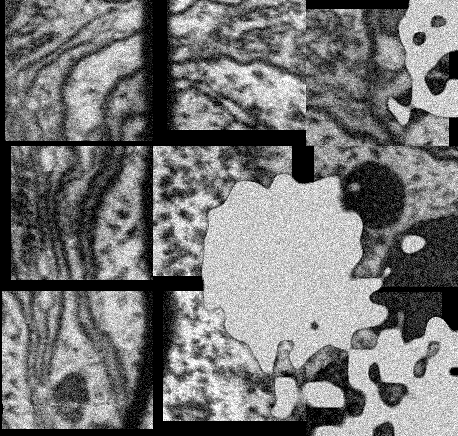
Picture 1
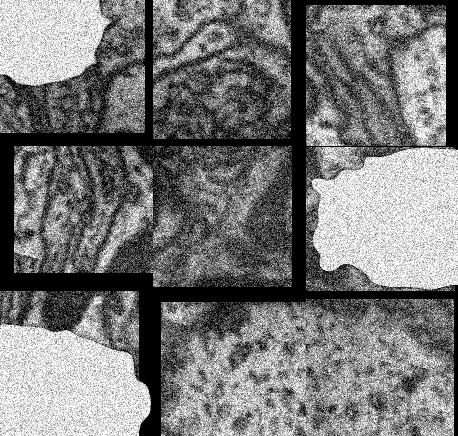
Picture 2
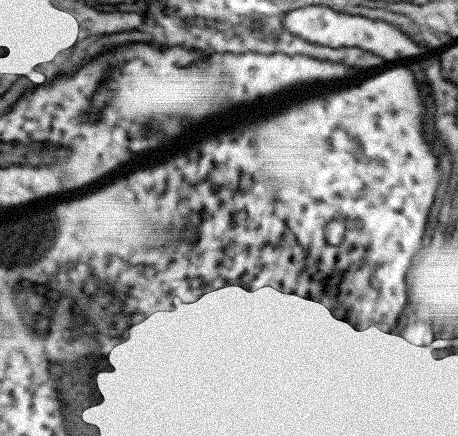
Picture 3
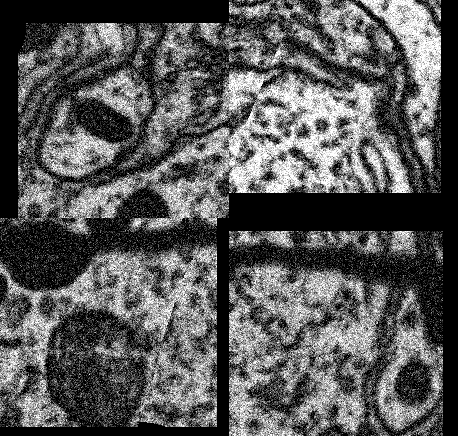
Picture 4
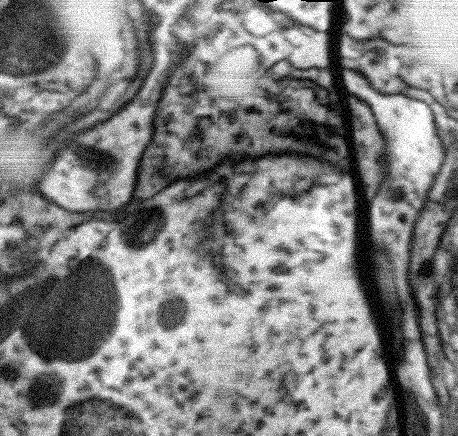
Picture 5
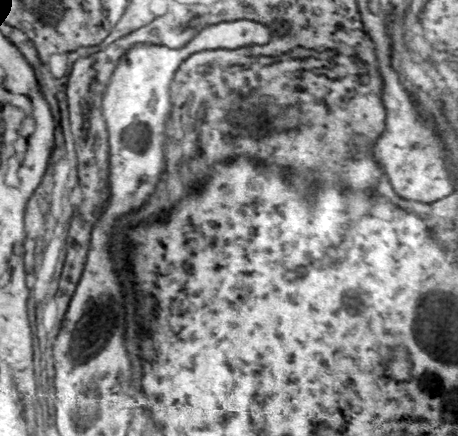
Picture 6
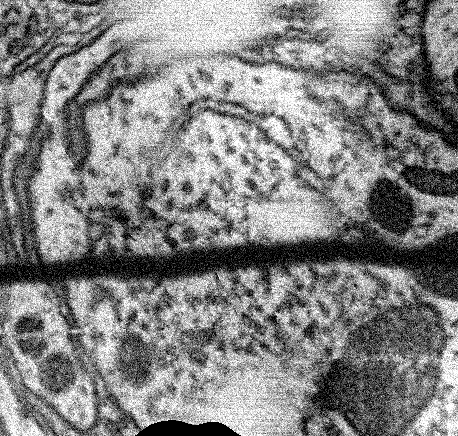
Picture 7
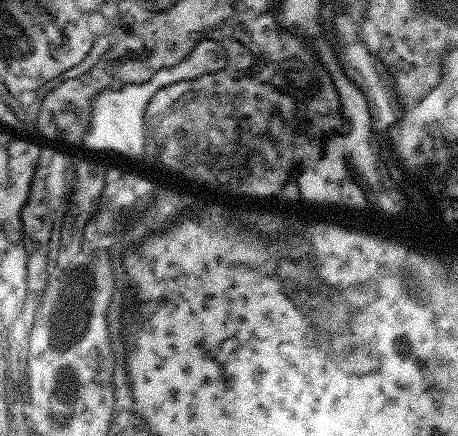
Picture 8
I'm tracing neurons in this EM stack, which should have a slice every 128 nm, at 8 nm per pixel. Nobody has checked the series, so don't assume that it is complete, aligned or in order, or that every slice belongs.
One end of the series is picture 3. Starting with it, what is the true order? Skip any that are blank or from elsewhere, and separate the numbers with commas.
3, 7, 1, 4, 5, 6, 8, 2

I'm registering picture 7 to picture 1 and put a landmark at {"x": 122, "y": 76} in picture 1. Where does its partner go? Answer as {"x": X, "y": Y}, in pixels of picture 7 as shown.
{"x": 101, "y": 78}

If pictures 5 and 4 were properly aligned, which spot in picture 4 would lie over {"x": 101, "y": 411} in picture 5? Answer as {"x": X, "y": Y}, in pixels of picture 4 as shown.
{"x": 84, "y": 340}

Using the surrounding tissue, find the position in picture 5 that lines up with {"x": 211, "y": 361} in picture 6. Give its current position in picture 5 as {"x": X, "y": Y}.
{"x": 303, "y": 396}

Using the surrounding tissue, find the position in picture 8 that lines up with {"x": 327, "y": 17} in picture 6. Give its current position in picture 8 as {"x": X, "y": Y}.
{"x": 289, "y": 18}

